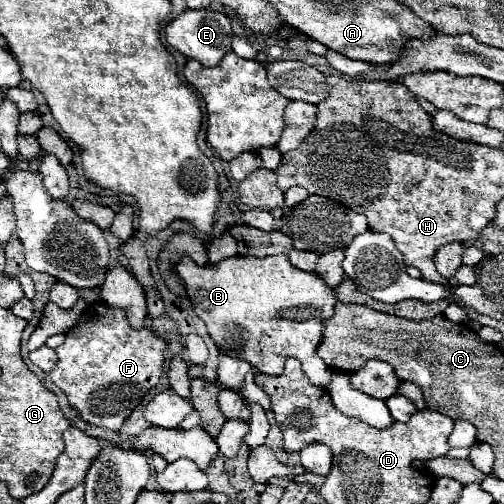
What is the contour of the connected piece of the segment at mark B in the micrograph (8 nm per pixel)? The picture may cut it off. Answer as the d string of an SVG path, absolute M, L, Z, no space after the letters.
M286 254L276 256L232 256L224 258L216 264L198 266L190 256L182 256L176 264L176 272L184 280L188 300L196 312L196 316L206 324L210 338L214 344L232 358L242 358L250 362L258 372L280 376L284 370L284 360L294 356L302 362L302 369L316 386L326 388L330 384L330 368L324 364L320 356L316 356L316 348L322 342L324 320L332 318L334 304L338 302L334 288L330 288L320 276L314 272L302 272L292 266Z

